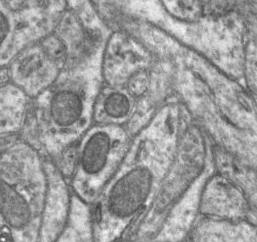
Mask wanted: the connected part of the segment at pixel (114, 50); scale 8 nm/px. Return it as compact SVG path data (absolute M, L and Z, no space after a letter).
M115 29L111 34L103 58L103 78L106 86L125 86L129 78L140 70L149 70L153 55L142 43Z

